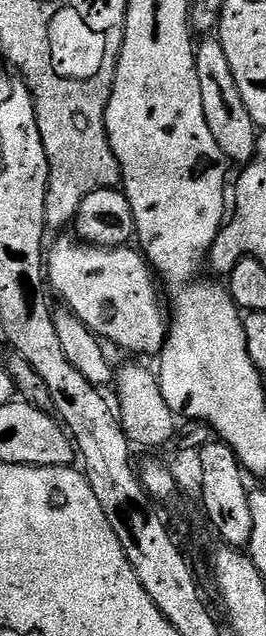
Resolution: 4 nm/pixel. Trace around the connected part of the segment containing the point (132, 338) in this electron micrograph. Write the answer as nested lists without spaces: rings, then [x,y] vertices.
[[[76,237],[61,238],[53,247],[50,245],[47,250],[47,286],[50,286],[67,305],[71,314],[82,321],[87,329],[93,331],[97,338],[104,340],[106,343],[114,342],[121,350],[130,350],[133,354],[153,354],[160,355],[161,349],[165,346],[165,335],[167,333],[167,310],[163,305],[163,298],[157,295],[159,291],[159,282],[152,270],[149,269],[149,263],[145,260],[145,255],[137,248],[86,248],[79,244]]]

